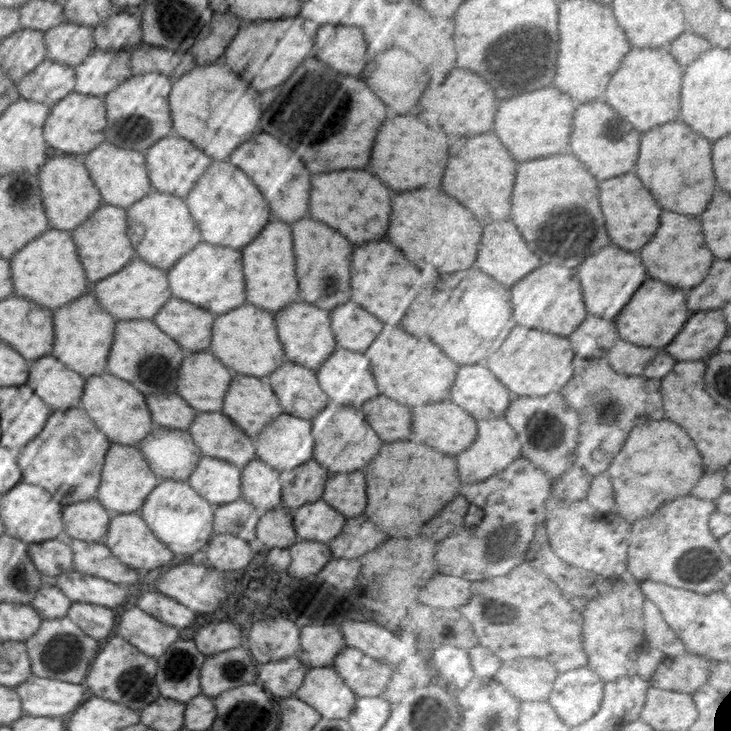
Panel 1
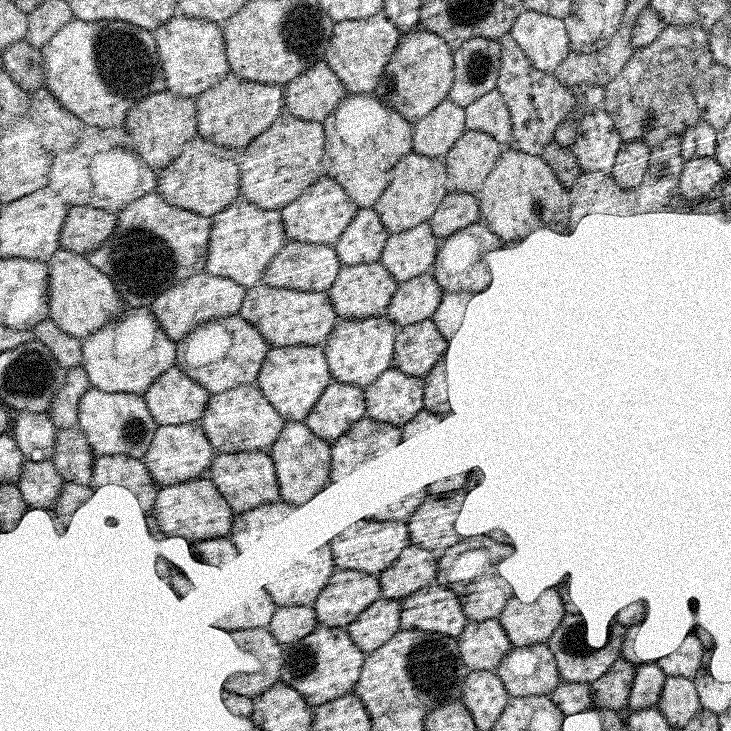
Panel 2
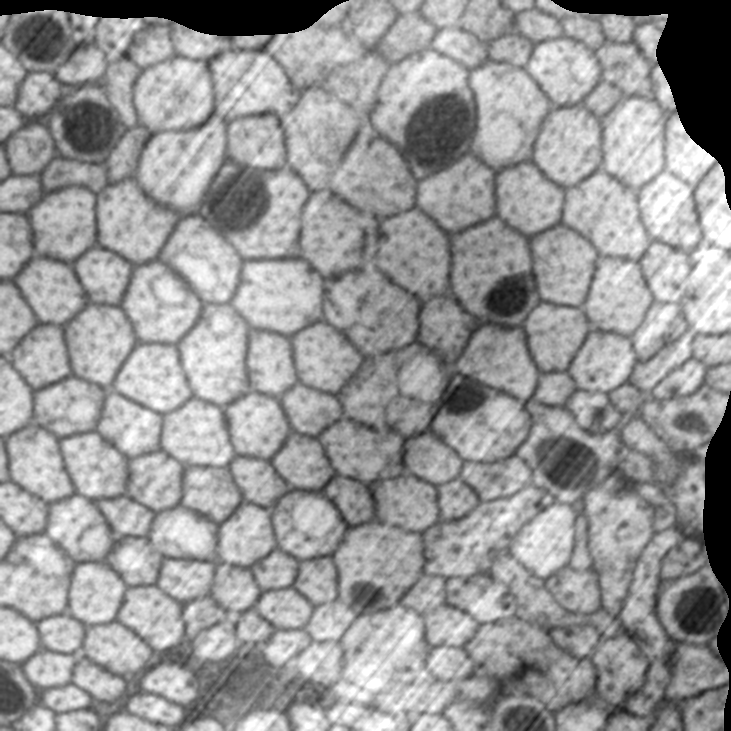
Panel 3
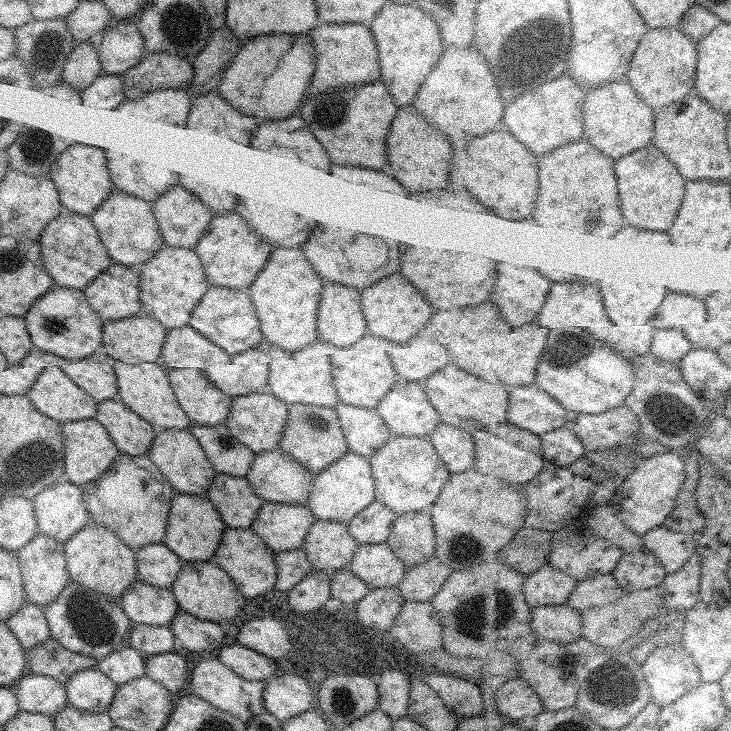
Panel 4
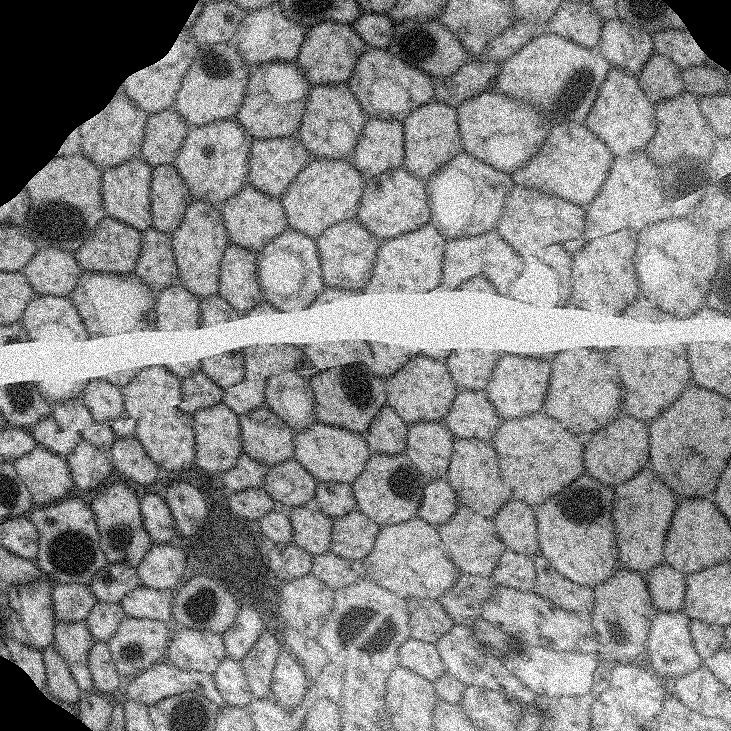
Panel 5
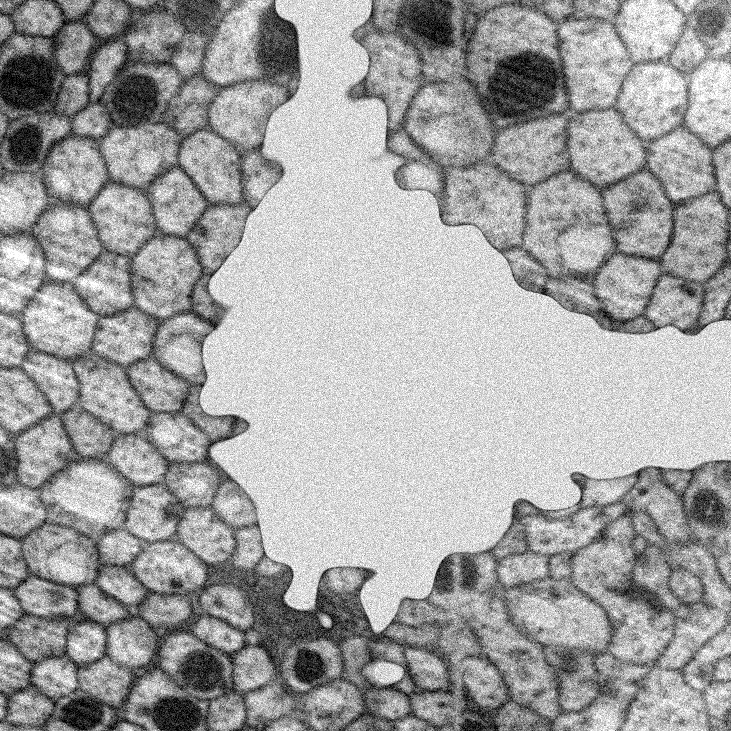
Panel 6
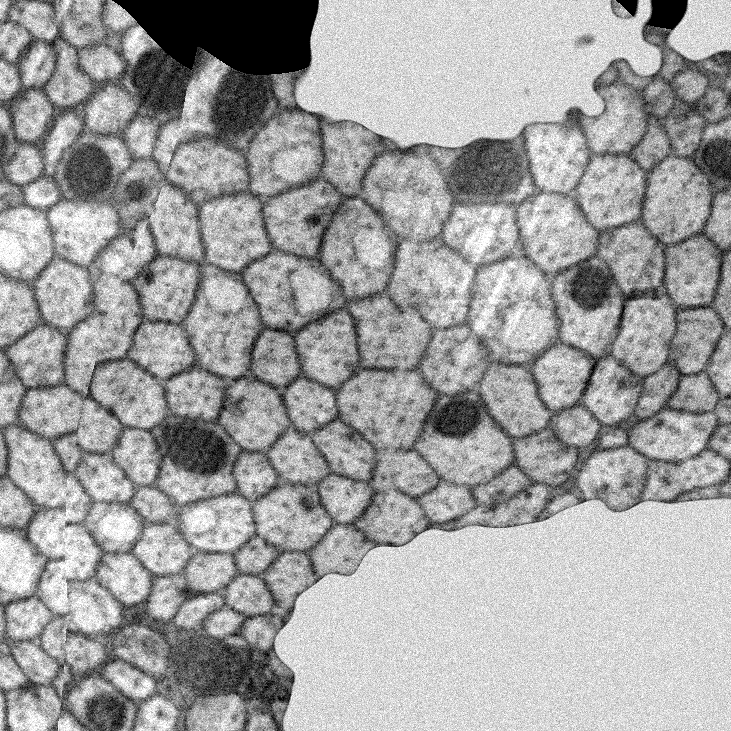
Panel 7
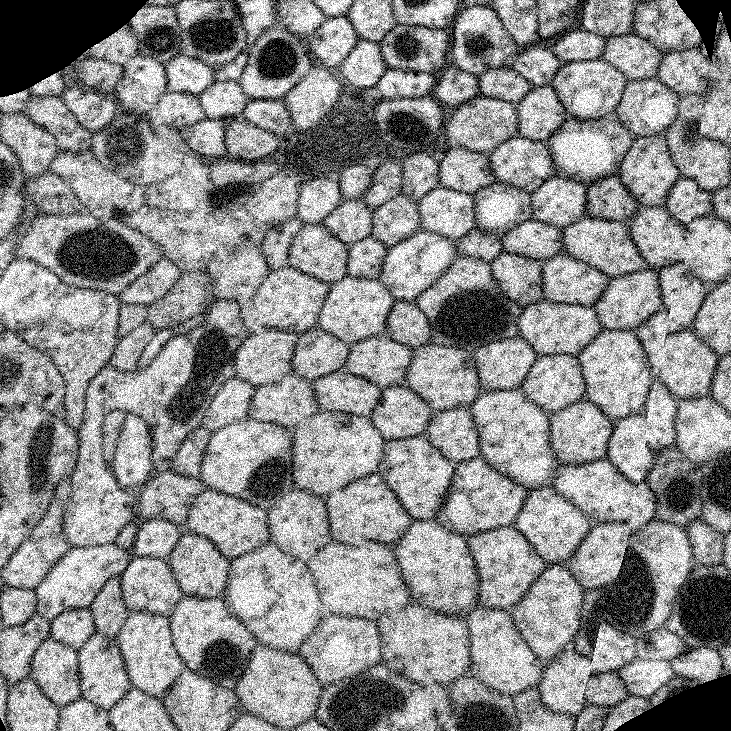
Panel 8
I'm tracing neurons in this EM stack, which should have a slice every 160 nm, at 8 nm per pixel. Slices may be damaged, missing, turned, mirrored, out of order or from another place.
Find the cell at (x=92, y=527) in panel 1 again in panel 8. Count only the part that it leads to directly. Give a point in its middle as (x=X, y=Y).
(x=540, y=113)

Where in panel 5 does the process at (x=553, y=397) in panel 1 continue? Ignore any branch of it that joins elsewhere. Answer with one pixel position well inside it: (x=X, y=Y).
(x=552, y=586)

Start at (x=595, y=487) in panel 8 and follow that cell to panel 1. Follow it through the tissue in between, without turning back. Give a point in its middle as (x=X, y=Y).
(x=208, y=105)

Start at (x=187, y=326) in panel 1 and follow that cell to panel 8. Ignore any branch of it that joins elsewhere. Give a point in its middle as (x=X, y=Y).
(x=552, y=327)

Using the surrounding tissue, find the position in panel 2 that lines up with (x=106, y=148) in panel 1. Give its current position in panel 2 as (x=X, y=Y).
(x=146, y=455)

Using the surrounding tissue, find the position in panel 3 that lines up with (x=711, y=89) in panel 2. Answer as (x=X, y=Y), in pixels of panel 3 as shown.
(x=527, y=723)

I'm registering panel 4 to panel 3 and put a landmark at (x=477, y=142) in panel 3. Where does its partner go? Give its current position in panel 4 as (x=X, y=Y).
(x=574, y=57)

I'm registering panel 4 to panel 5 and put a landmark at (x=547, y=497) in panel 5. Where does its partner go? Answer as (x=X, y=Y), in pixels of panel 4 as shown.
(x=530, y=371)

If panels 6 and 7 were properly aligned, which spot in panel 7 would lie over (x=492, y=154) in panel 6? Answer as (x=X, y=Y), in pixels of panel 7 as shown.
(x=450, y=226)

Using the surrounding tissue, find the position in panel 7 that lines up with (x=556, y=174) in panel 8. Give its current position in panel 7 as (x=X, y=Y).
(x=39, y=563)

